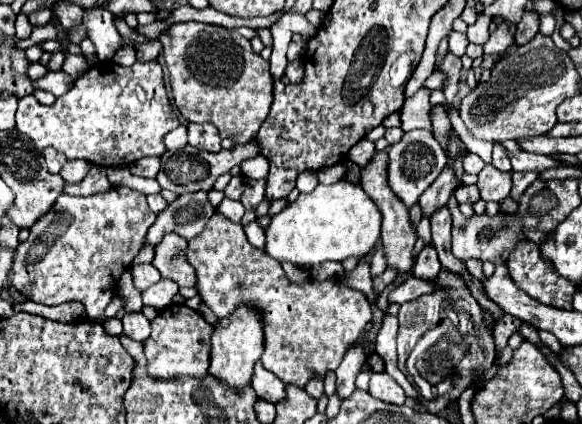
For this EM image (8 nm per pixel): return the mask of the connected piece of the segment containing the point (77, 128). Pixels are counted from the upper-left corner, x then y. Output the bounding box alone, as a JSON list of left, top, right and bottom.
[16,61,180,167]

